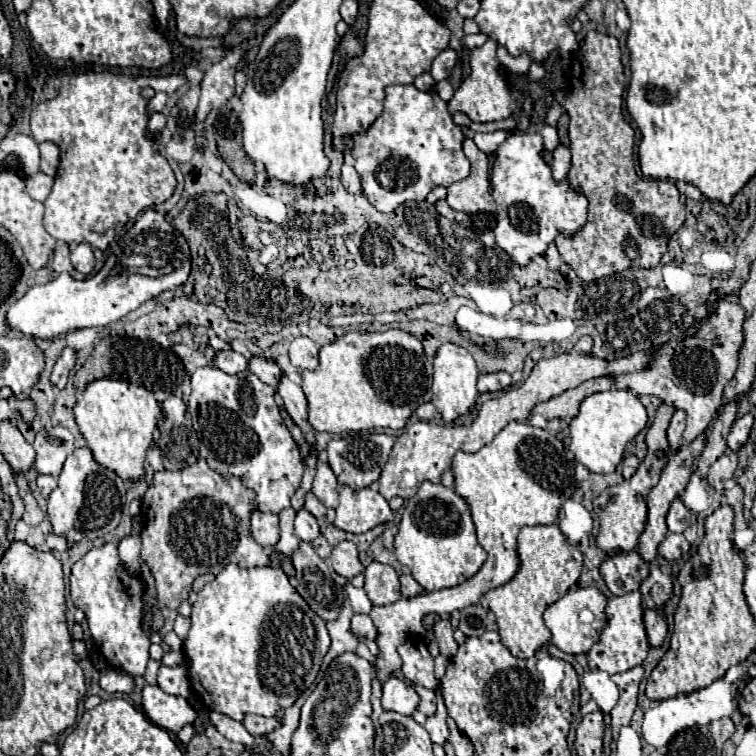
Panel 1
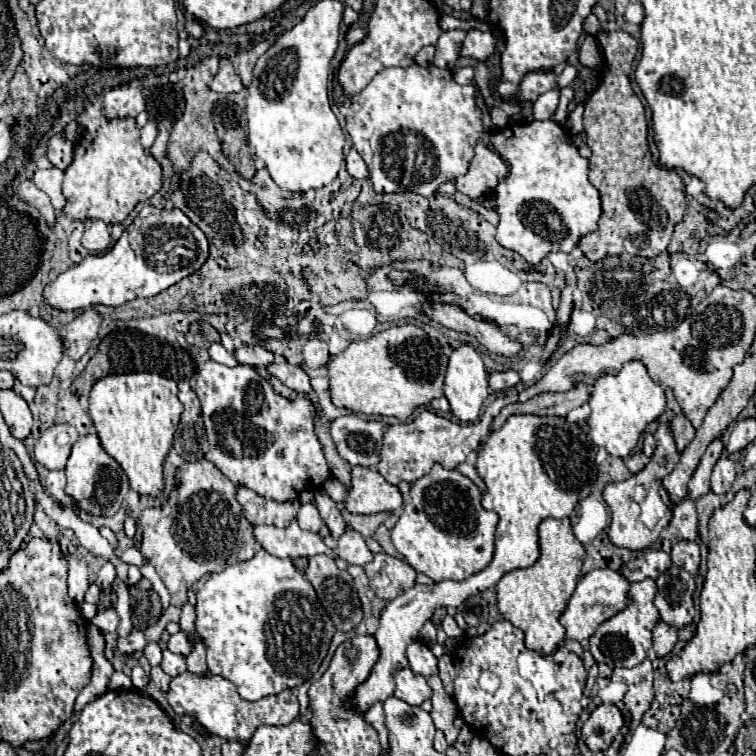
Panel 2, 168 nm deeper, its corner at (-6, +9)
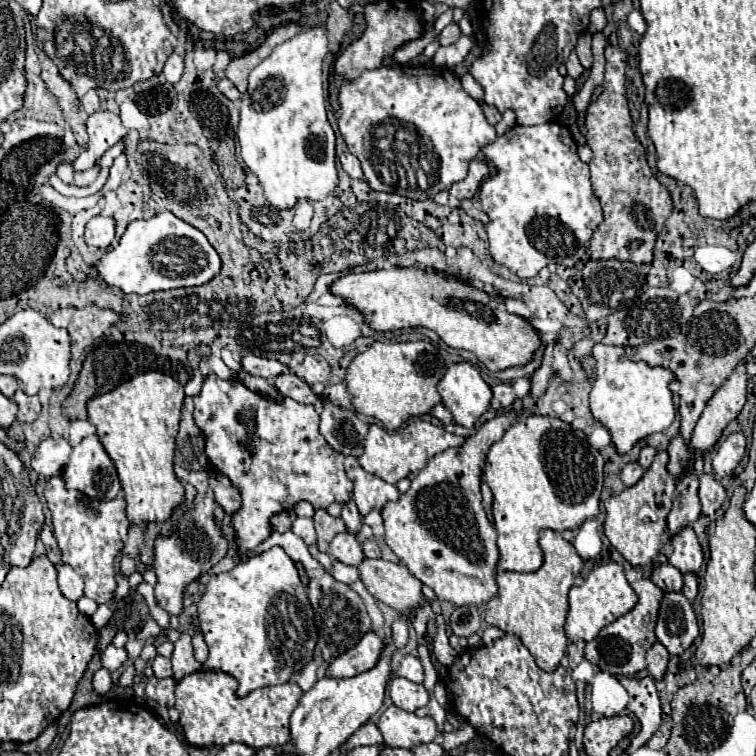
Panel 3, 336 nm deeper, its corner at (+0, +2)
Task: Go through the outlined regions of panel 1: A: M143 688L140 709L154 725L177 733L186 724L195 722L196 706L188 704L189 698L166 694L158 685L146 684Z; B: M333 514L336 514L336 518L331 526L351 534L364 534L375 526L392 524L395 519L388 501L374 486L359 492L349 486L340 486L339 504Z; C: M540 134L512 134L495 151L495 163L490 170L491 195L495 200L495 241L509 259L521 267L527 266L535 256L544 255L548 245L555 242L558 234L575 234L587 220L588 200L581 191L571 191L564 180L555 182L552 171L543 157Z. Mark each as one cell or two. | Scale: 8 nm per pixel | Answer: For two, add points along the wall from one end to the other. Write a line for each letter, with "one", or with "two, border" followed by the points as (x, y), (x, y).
A: one
B: one
C: one

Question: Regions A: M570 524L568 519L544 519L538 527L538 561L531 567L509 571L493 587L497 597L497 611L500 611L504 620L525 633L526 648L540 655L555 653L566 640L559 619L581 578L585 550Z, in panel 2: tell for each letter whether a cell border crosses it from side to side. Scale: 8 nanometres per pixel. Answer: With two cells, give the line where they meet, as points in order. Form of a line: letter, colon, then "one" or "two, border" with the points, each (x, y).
A: one

